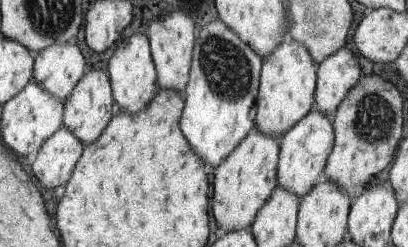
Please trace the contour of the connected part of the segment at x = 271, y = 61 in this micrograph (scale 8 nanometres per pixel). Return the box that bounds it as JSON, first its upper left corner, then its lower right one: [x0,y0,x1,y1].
[254,38,318,138]

